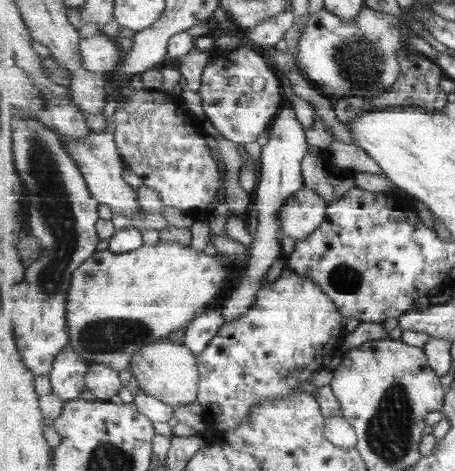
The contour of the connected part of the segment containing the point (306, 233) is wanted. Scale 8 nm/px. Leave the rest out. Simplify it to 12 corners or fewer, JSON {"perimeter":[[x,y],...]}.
{"perimeter":[[297,190],[278,211],[280,236],[296,244],[326,220],[327,202]]}

